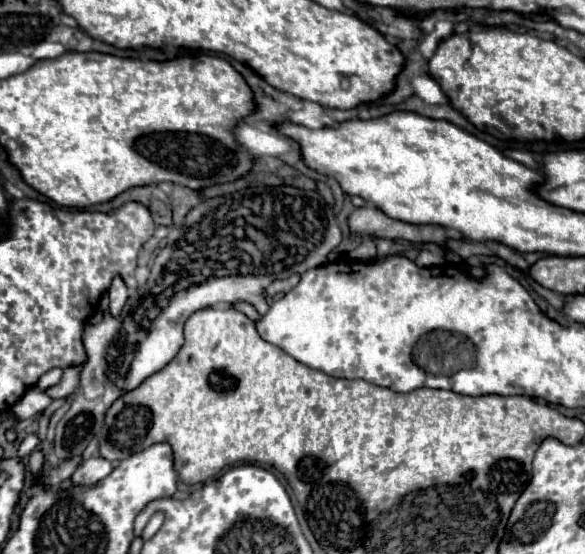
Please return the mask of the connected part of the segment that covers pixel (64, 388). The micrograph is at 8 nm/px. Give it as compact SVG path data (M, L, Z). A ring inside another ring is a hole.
M70 365L70 367L66 367L60 383L54 385L54 387L50 387L46 393L52 399L67 398L74 395L80 385L80 369L82 369L82 365Z

